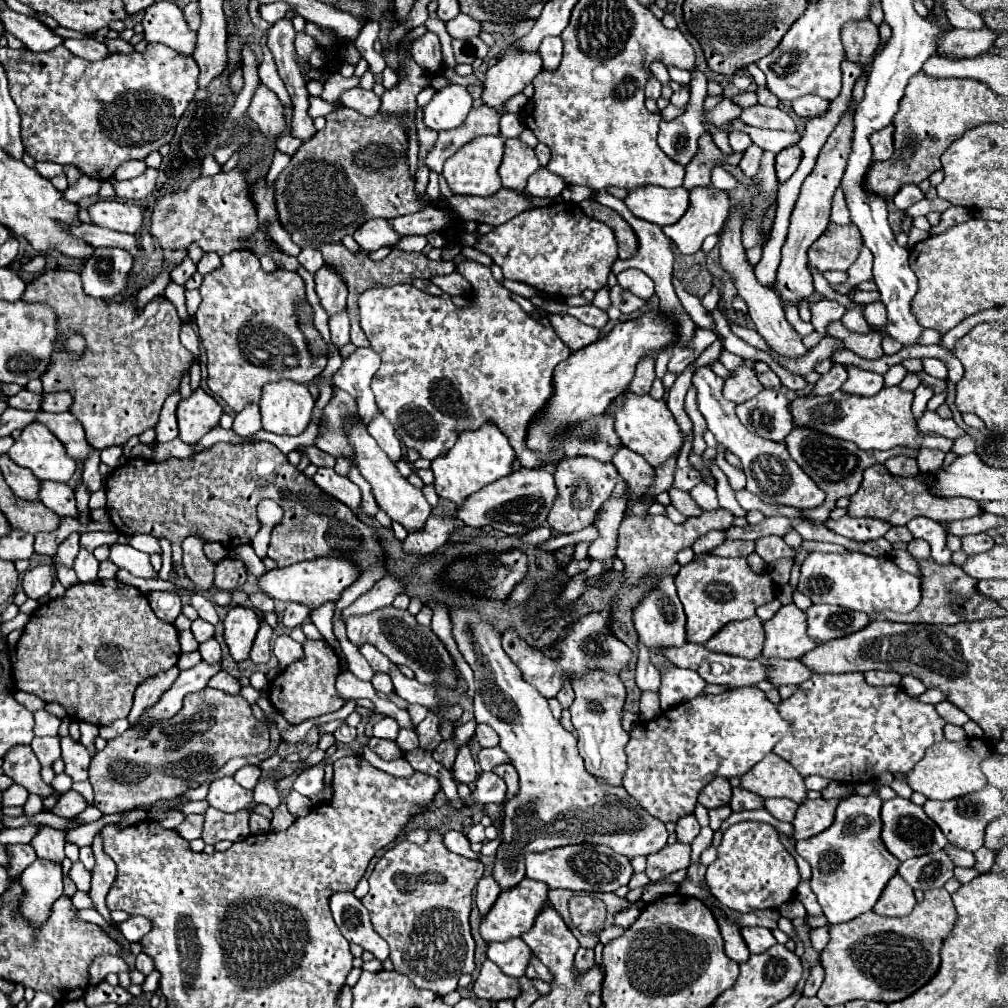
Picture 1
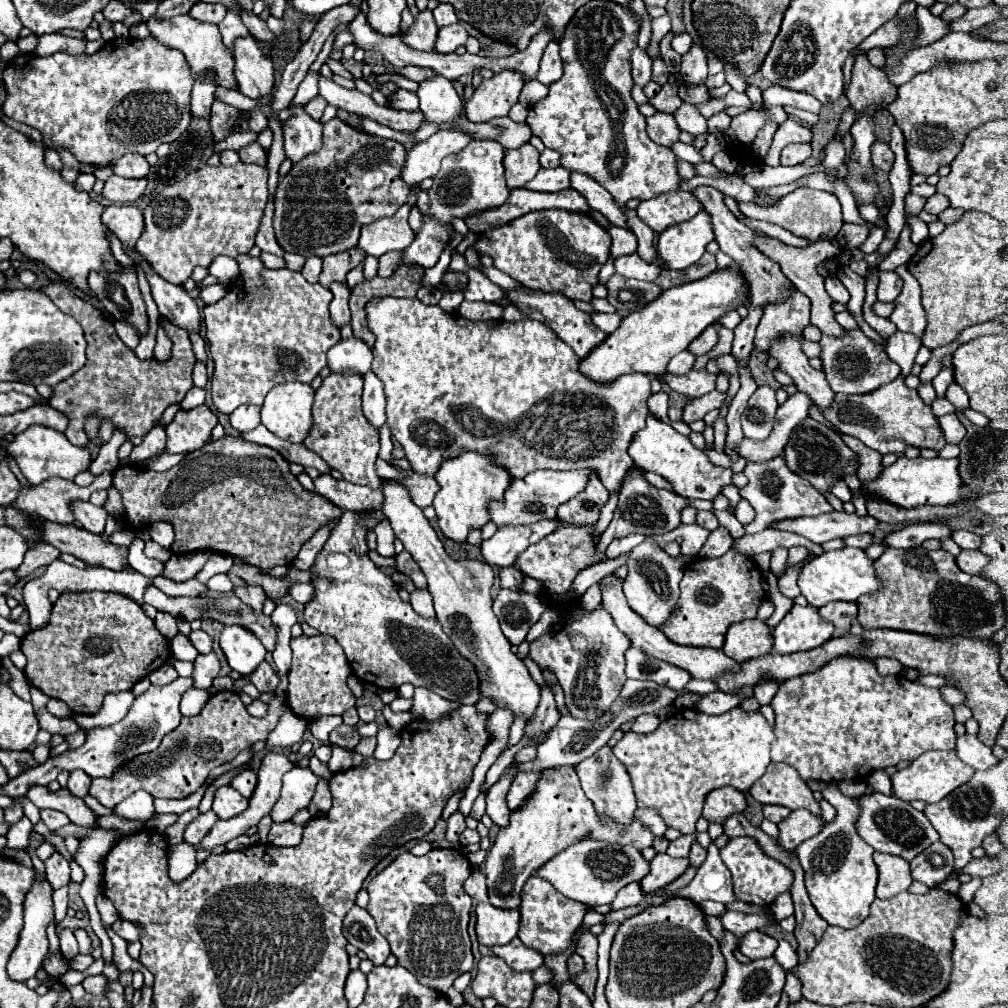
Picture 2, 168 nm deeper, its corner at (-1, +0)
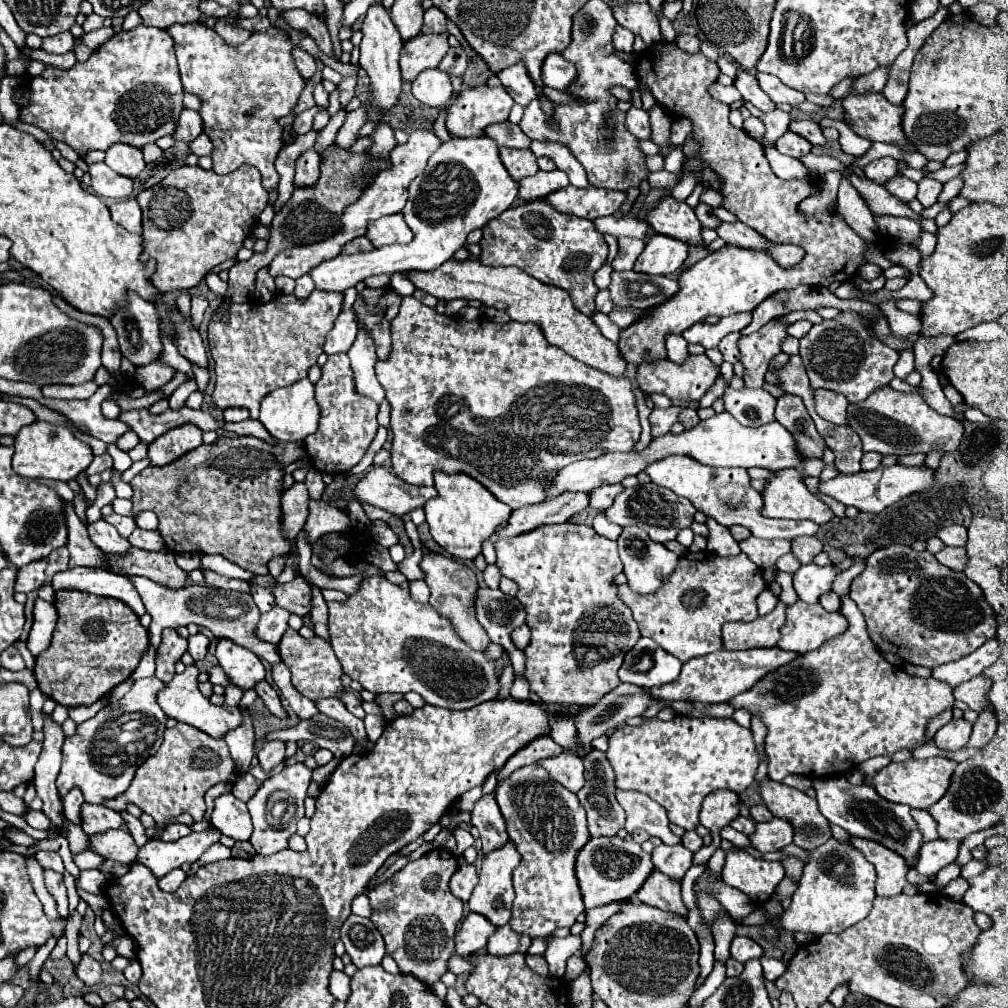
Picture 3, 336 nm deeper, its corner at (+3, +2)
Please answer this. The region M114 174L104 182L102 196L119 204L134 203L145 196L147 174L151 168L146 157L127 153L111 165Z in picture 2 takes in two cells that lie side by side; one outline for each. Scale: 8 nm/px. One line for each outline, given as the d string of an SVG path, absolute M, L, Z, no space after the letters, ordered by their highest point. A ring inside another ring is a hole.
M127 153L111 165L115 176L122 178L140 179L147 177L151 165L146 161L146 157L141 154Z
M112 174L104 182L102 196L110 202L119 204L134 203L145 196L147 189L147 177L140 179L122 178Z

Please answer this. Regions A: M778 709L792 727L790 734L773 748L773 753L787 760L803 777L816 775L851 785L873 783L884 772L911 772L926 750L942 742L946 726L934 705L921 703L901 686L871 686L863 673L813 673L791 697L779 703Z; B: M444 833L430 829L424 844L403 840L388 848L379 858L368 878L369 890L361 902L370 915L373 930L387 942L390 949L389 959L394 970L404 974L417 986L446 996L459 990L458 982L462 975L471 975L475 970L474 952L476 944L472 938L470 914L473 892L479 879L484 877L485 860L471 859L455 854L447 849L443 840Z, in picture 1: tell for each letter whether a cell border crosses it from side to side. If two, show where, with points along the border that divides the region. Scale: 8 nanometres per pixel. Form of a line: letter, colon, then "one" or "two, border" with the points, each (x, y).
A: one
B: one

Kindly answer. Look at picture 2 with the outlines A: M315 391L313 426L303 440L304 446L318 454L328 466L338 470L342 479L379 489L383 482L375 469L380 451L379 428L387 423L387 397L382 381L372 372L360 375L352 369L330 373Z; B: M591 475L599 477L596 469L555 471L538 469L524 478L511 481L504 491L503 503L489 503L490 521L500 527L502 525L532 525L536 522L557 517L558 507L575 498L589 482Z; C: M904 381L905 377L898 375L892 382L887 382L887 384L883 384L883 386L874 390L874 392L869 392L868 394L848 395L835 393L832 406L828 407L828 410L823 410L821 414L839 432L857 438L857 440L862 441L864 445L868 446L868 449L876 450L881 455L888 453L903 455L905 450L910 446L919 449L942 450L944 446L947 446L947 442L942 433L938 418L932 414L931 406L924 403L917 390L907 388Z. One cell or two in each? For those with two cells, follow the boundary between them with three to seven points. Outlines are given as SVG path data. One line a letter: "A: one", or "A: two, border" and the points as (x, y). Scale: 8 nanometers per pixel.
A: two, border (362, 375), (361, 410), (363, 415), (378, 429)
B: one
C: one

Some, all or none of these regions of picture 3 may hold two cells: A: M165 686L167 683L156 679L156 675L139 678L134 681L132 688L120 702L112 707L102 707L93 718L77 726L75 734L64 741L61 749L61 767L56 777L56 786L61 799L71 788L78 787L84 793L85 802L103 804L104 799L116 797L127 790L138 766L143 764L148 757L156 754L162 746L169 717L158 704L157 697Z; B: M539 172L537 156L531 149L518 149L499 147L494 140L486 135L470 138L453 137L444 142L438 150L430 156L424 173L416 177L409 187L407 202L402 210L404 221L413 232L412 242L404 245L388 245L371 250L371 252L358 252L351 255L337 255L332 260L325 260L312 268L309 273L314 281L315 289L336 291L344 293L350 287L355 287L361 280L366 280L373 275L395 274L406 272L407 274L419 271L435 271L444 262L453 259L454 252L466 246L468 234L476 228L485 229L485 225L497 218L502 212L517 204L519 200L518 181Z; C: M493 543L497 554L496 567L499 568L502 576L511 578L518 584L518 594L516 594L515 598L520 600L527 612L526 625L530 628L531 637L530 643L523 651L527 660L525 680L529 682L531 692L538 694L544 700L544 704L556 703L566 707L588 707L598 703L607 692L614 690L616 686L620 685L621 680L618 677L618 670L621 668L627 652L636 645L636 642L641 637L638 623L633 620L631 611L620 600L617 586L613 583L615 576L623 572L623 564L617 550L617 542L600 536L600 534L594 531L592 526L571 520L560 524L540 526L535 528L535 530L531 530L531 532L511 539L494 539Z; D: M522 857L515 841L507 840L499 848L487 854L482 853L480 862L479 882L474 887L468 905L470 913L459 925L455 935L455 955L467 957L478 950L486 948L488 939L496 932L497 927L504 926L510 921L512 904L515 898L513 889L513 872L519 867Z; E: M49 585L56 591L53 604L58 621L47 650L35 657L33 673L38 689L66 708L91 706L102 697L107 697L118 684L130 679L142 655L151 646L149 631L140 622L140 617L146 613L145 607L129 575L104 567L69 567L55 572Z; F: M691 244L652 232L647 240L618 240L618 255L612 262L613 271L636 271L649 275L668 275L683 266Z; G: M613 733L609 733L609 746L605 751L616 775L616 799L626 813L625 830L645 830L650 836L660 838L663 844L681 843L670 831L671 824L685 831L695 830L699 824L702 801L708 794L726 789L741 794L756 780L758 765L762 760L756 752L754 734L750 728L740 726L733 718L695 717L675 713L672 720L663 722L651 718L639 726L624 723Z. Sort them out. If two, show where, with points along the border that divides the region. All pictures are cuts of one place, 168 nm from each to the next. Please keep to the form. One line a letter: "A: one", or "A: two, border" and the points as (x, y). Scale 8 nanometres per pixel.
A: one
B: two, border (499, 147), (498, 154), (501, 163), (517, 182)
C: one
D: two, border (471, 911), (482, 913), (496, 927)
E: two, border (56, 592), (59, 589), (80, 589), (96, 595), (120, 599), (139, 617)
F: two, border (646, 240), (642, 251), (633, 264), (633, 270)
G: two, border (617, 789), (641, 791), (649, 795), (665, 810), (667, 818), (671, 823)

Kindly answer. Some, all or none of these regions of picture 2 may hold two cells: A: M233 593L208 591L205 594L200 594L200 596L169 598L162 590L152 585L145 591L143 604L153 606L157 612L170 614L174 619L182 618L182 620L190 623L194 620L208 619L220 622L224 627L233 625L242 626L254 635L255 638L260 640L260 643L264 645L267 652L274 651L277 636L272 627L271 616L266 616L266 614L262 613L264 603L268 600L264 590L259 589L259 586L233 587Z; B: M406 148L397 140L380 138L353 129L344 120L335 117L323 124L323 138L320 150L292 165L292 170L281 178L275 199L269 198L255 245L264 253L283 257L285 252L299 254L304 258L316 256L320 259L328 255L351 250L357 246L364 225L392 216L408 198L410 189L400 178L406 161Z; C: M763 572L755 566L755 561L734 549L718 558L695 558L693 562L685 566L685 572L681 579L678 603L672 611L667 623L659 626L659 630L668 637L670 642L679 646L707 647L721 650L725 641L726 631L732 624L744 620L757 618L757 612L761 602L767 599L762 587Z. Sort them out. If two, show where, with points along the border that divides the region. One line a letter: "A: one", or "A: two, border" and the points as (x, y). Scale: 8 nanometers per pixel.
A: two, border (233, 594), (247, 605), (261, 611)
B: two, border (273, 199), (271, 221), (273, 234), (276, 237), (277, 244), (284, 252)
C: one

